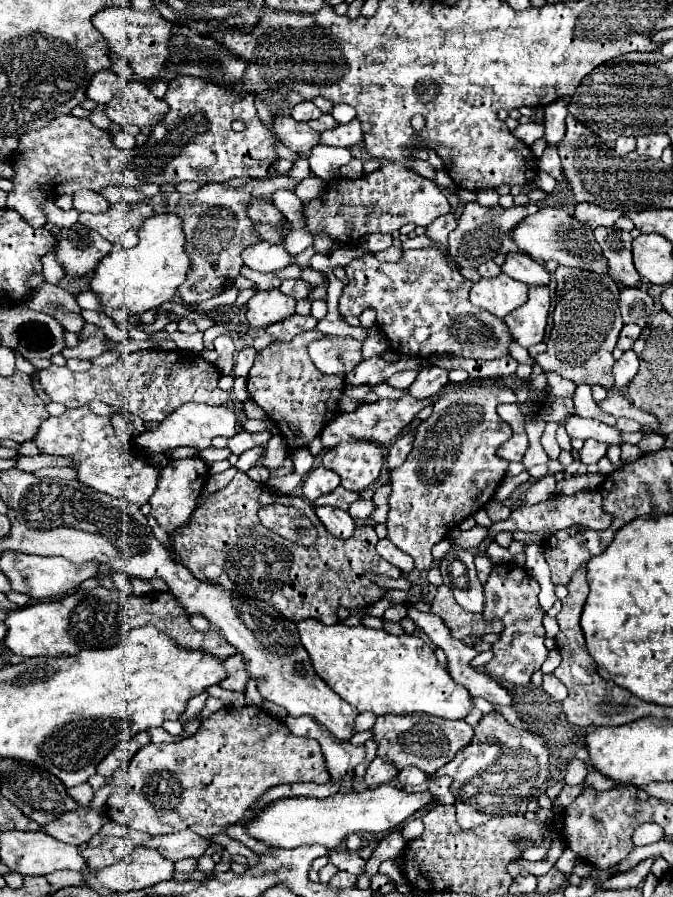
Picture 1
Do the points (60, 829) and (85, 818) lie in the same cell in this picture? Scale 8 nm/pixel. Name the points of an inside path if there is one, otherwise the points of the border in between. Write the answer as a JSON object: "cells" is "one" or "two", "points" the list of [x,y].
{"cells":"one","points":[[72,829]]}

